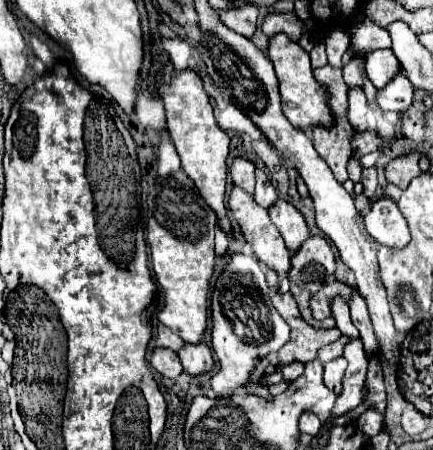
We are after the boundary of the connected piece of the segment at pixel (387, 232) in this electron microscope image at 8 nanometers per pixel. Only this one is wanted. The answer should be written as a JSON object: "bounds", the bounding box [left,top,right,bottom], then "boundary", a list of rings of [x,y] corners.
{"bounds":[364,195,410,247],"boundary":[[[386,195],[370,203],[370,211],[364,215],[364,223],[368,233],[382,245],[404,247],[410,241],[404,215],[400,213],[396,201]]]}

